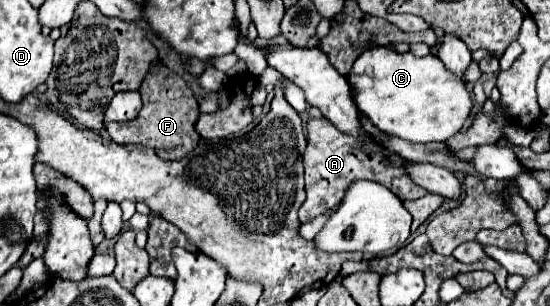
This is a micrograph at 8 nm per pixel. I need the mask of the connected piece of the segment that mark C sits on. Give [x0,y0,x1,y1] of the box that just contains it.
[349,48,473,142]

